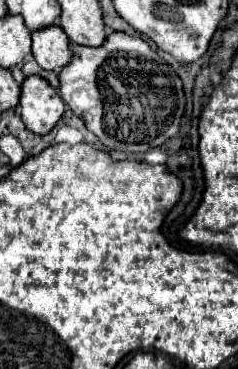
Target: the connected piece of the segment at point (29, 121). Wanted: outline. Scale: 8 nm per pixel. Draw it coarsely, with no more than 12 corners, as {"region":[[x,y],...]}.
{"region":[[40,75],[22,81],[20,115],[48,133],[64,113],[58,91]]}

